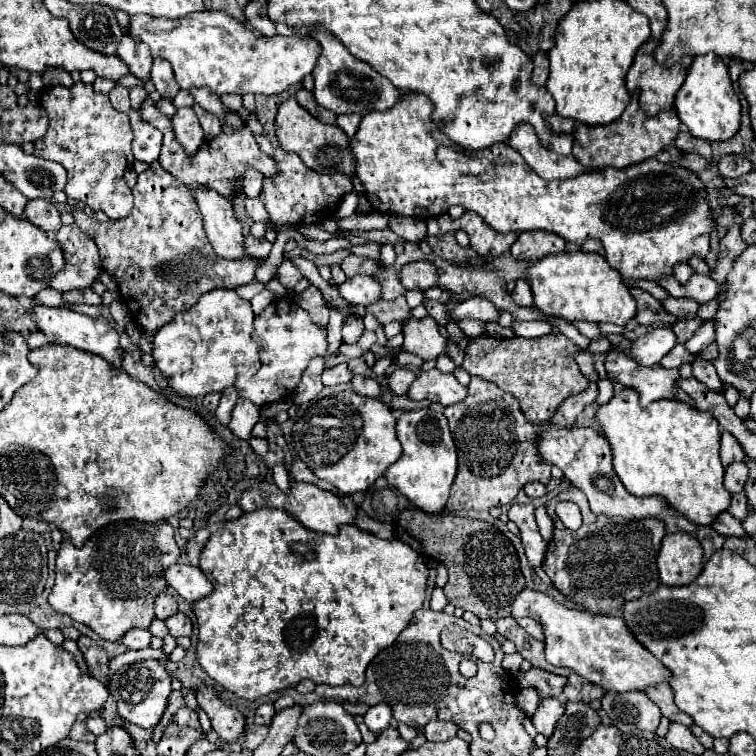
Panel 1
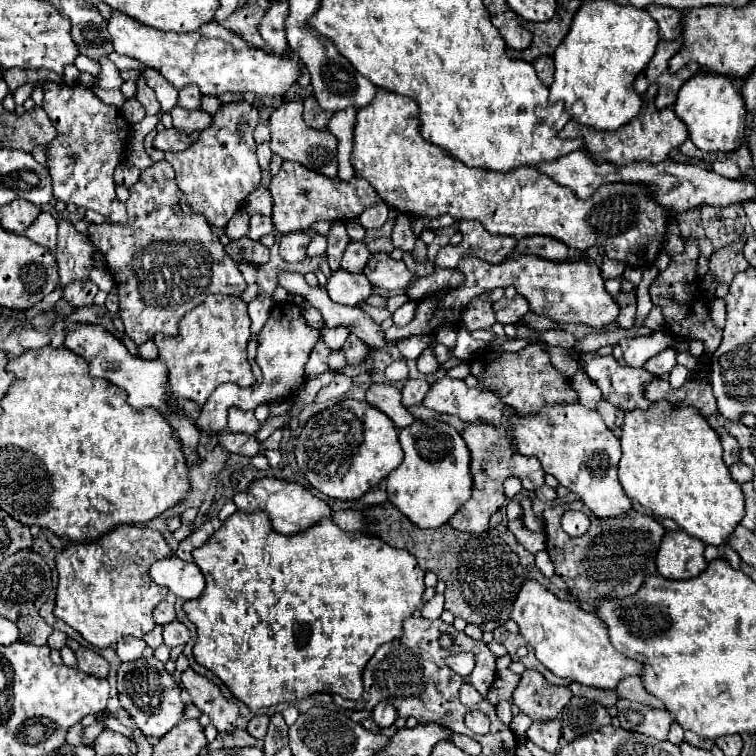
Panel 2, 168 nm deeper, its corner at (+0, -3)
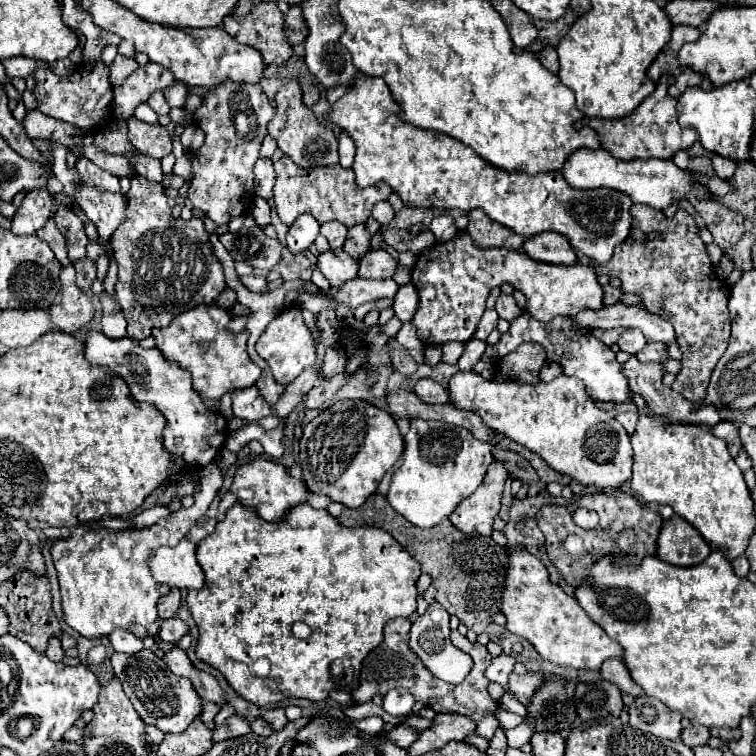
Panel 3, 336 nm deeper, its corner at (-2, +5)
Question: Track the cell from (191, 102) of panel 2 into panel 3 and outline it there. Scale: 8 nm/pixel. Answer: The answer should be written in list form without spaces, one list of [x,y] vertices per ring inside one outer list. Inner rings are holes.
[[[175,81],[175,83],[173,83],[169,89],[165,87],[163,95],[165,95],[165,99],[167,99],[167,103],[169,103],[171,107],[183,107],[185,97],[187,97],[187,87],[185,87],[183,83]]]

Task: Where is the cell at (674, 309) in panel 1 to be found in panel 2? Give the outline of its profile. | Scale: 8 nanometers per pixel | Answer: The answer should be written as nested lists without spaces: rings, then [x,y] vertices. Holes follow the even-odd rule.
[[[653,307],[651,309],[651,313],[647,315],[647,319],[645,319],[645,327],[649,327],[649,329],[659,329],[659,327],[663,327],[663,313],[657,309],[657,307]]]

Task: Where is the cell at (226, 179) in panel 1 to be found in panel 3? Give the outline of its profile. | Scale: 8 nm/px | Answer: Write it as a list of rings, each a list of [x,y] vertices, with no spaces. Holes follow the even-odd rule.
[[[229,79],[203,95],[201,107],[193,113],[193,121],[205,133],[205,143],[191,155],[195,179],[189,183],[187,199],[217,225],[225,225],[233,217],[247,213],[243,203],[253,195],[253,167],[273,115],[275,105],[267,99],[261,85],[233,83]]]

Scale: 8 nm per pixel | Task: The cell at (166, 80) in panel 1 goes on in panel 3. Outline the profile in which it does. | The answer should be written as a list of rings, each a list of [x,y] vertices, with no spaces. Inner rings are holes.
[[[157,63],[139,67],[137,71],[133,71],[133,75],[129,75],[129,79],[125,79],[125,83],[113,87],[115,115],[121,119],[131,117],[137,105],[145,103],[151,93],[169,87],[173,81],[173,75]]]

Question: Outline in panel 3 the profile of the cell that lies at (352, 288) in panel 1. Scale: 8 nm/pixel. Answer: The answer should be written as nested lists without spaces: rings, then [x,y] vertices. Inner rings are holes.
[[[329,249],[321,253],[317,257],[315,267],[331,281],[331,287],[341,287],[345,281],[355,279],[359,271],[357,261],[351,255],[347,255],[343,249],[337,249],[337,251]]]

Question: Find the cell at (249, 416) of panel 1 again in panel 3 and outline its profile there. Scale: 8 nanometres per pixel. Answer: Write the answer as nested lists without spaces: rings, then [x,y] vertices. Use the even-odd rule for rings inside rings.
[[[249,387],[249,389],[239,389],[233,391],[233,415],[245,421],[259,421],[263,417],[267,417],[271,413],[269,405],[265,403],[265,399],[259,395],[257,387]]]

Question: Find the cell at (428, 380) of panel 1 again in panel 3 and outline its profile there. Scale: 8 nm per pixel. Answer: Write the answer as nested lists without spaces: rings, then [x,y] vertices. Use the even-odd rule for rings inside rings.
[[[459,371],[451,377],[449,397],[451,397],[453,405],[481,415],[481,419],[487,427],[491,427],[497,433],[507,435],[509,439],[513,439],[519,445],[527,447],[529,451],[537,453],[549,467],[553,467],[559,473],[571,475],[575,481],[579,481],[583,485],[597,485],[601,491],[609,493],[609,491],[615,491],[623,481],[627,481],[631,477],[633,449],[631,449],[627,431],[611,413],[599,409],[587,397],[585,387],[579,379],[561,375],[561,377],[553,379],[551,383],[539,381],[535,385],[529,385],[529,383],[519,385],[515,381],[497,383],[495,379],[483,379],[475,371]]]

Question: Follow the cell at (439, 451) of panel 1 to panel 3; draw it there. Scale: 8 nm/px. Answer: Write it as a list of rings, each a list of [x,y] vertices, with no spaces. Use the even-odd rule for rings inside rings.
[[[411,419],[411,429],[405,435],[403,465],[393,475],[387,501],[415,527],[435,527],[483,483],[491,463],[491,445],[477,441],[467,429],[441,421]]]

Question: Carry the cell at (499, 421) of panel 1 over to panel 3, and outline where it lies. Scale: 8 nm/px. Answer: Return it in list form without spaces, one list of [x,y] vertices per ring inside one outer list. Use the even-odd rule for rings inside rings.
[[[495,461],[489,467],[481,487],[469,499],[461,501],[459,507],[453,511],[453,515],[449,515],[451,523],[463,533],[491,535],[491,525],[499,513],[501,491],[507,477],[509,477],[509,471],[505,463]]]

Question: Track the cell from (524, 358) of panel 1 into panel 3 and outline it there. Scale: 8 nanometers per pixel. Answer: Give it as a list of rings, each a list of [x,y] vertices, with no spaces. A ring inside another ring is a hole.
[[[525,343],[511,355],[497,361],[503,375],[515,377],[517,383],[539,383],[539,371],[545,363],[545,349],[537,343]]]

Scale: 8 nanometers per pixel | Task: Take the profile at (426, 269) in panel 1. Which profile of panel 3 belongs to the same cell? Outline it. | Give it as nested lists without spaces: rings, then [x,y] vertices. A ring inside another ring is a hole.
[[[383,249],[367,251],[359,259],[359,277],[361,279],[387,279],[395,273],[397,261]]]

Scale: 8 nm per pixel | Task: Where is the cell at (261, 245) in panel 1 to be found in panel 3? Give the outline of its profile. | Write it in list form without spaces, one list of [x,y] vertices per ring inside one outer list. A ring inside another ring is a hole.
[[[261,227],[223,233],[219,241],[225,245],[233,261],[243,261],[255,269],[273,269],[281,259],[283,245],[279,239],[269,239]]]

